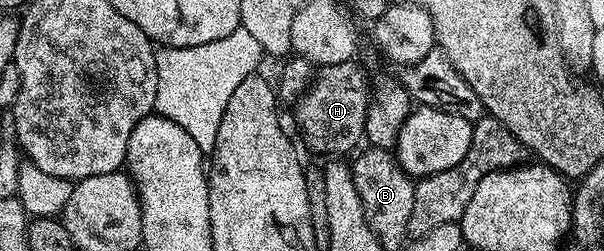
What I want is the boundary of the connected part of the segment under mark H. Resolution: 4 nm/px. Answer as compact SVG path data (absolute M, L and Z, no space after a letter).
M350 61L319 67L307 90L294 103L296 126L305 144L316 154L348 156L361 145L370 101L370 78L368 82L363 68L356 65Z

